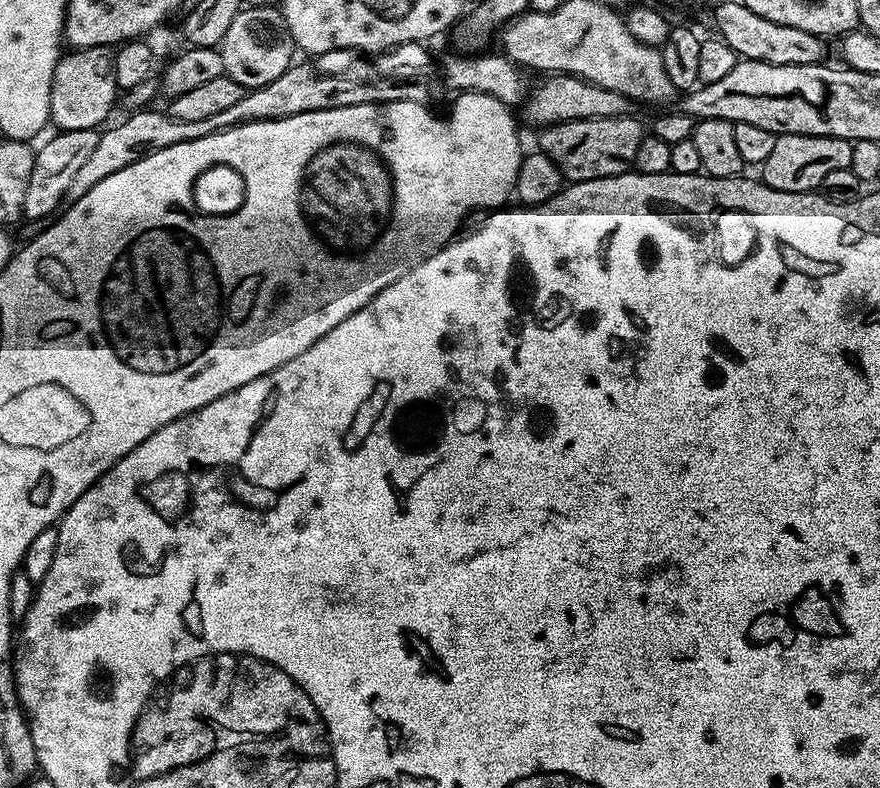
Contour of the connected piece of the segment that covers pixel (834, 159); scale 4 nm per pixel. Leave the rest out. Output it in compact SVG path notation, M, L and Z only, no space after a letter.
M792 133L777 135L772 153L767 156L764 164L759 165L759 179L774 190L782 190L783 192L812 192L819 189L822 178L826 178L826 174L830 174L834 170L850 168L852 146L853 141L843 140L840 137L803 136L802 134Z

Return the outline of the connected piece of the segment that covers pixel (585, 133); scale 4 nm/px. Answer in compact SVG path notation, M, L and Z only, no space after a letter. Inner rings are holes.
M632 114L611 116L610 118L590 118L589 120L564 120L561 124L549 124L541 127L539 151L545 152L558 166L565 181L593 180L594 178L610 178L629 171L634 162L634 154L638 154L638 142L646 135L646 128L632 117Z

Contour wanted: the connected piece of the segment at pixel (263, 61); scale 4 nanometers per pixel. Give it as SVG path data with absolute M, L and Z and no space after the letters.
M256 4L253 8L245 6L238 14L234 14L234 22L230 22L229 28L226 29L226 38L222 38L218 47L224 63L224 75L234 78L234 82L238 82L245 90L261 88L274 82L274 78L286 74L286 70L294 63L292 35L284 21L283 11L279 7L271 8L268 4Z

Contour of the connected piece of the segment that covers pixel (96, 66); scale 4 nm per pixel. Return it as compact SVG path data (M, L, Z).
M111 47L78 48L68 50L60 57L50 86L50 120L62 132L70 130L99 129L116 104L116 79L114 78L115 51Z

